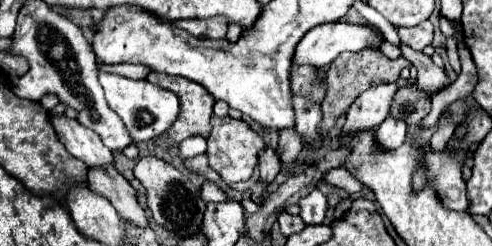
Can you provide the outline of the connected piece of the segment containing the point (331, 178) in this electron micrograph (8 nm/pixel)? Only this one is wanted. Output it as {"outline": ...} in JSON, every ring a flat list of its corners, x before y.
{"outline":[[342,165,342,167,336,167,336,169,330,169,330,171,324,175,324,181,326,181,328,185,338,187,338,189,344,189,344,191,348,191,348,193,356,193,356,191,360,191,360,189,364,187,358,179,354,179,354,175,352,175,350,171,344,169,344,165]]}

